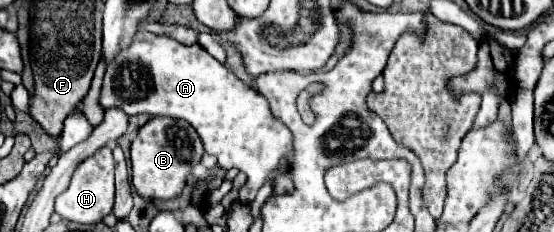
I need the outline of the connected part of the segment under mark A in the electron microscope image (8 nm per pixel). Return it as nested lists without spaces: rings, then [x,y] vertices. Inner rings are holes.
[[[144,30],[138,32],[132,46],[128,48],[128,54],[122,54],[120,58],[116,58],[116,62],[112,62],[112,66],[106,68],[100,104],[104,110],[108,106],[120,106],[130,116],[146,112],[150,116],[182,118],[188,124],[192,124],[204,142],[204,150],[218,158],[218,168],[225,171],[238,168],[240,172],[244,172],[248,176],[248,184],[244,184],[240,188],[242,204],[250,204],[256,198],[256,192],[266,184],[270,174],[280,168],[282,160],[286,160],[288,166],[284,172],[280,172],[272,180],[272,190],[274,190],[274,194],[292,194],[294,192],[294,184],[292,184],[294,138],[292,138],[290,128],[272,114],[270,104],[262,94],[258,94],[254,88],[244,84],[236,74],[232,74],[228,68],[224,68],[200,44],[186,46],[168,36],[158,36],[158,34],[144,32]]]

